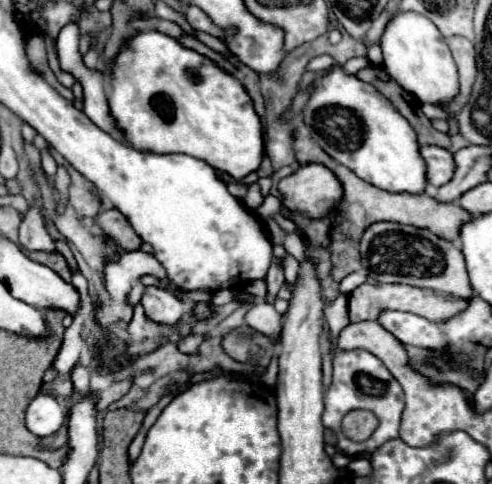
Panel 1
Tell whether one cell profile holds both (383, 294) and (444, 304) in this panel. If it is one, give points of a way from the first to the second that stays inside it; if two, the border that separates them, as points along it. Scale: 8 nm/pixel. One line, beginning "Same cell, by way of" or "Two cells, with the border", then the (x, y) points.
Same cell, by way of (414, 294)

